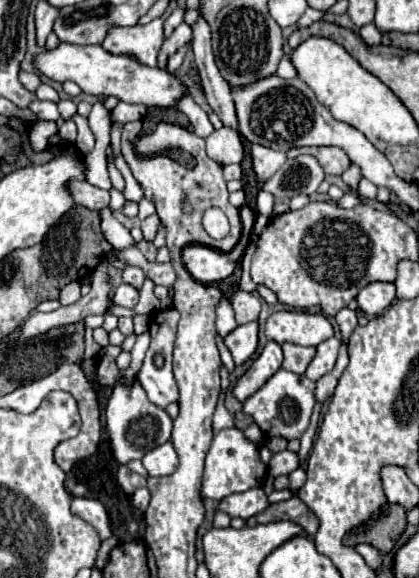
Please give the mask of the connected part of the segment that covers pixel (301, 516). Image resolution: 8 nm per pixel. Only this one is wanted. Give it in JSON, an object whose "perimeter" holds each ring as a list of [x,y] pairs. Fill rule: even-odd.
{"perimeter":[[[294,494],[286,502],[270,504],[262,514],[256,514],[246,520],[246,526],[256,526],[256,524],[268,524],[268,522],[278,522],[278,520],[294,520],[300,524],[310,536],[316,534],[318,530],[318,518],[308,510],[308,506]]]}

